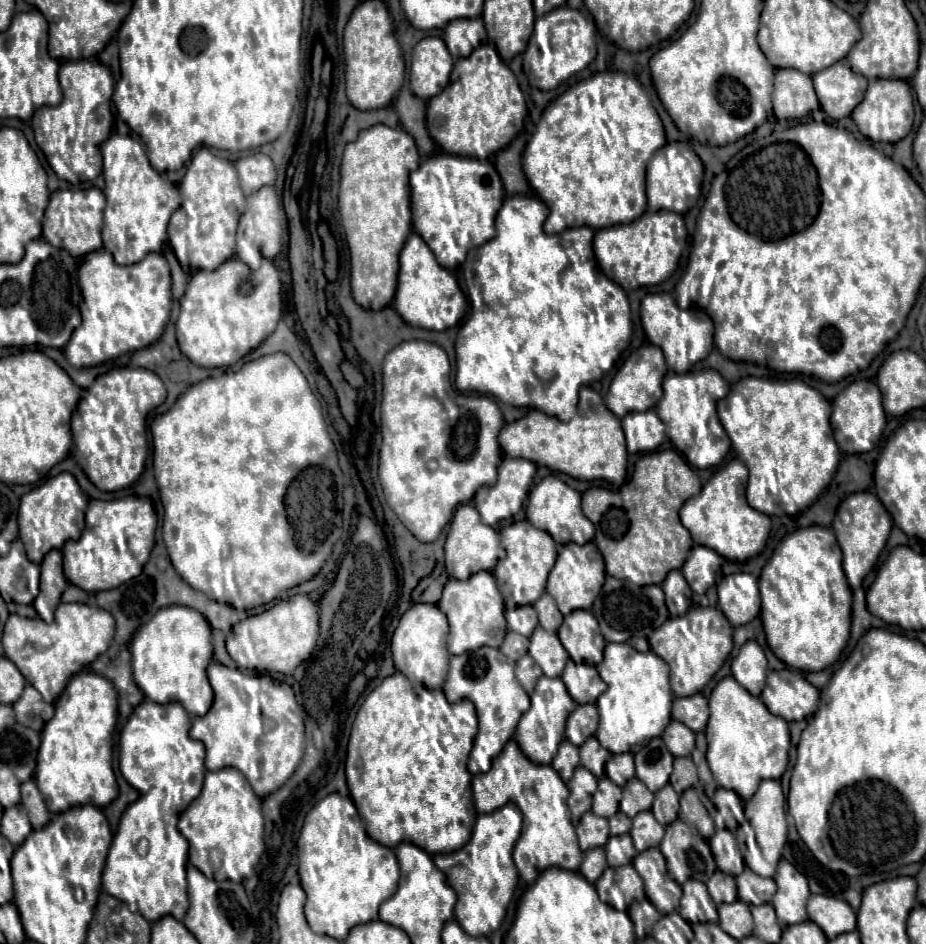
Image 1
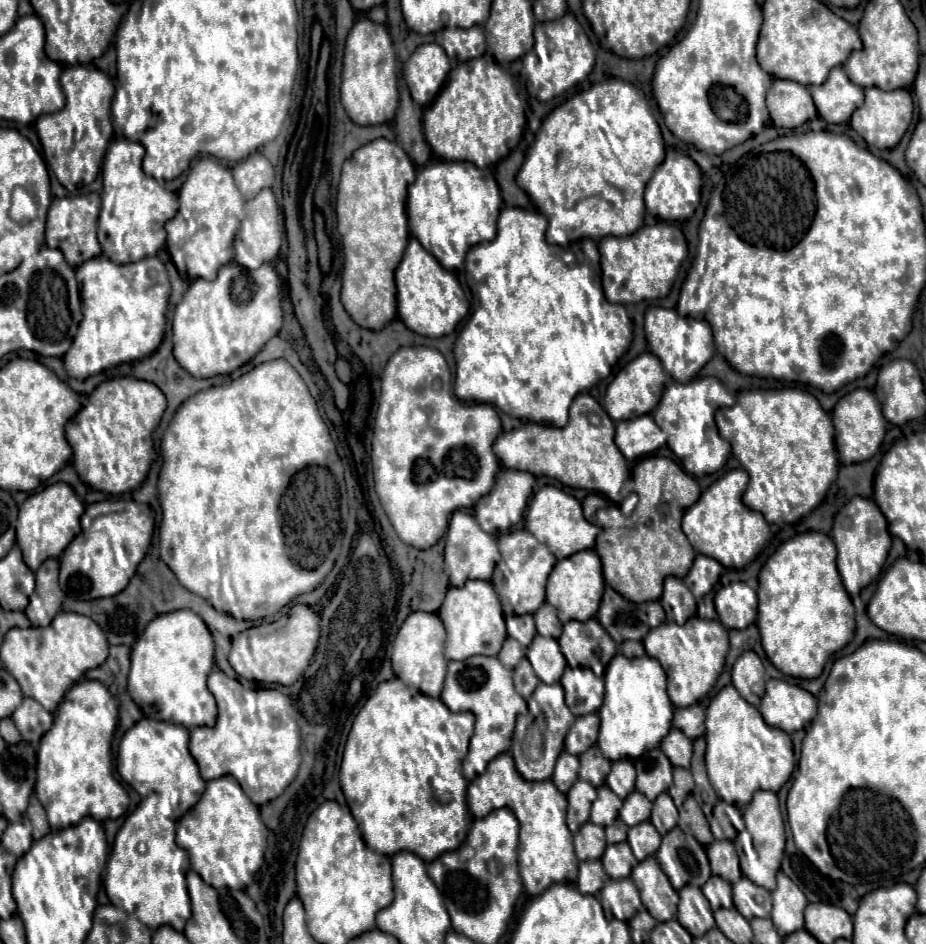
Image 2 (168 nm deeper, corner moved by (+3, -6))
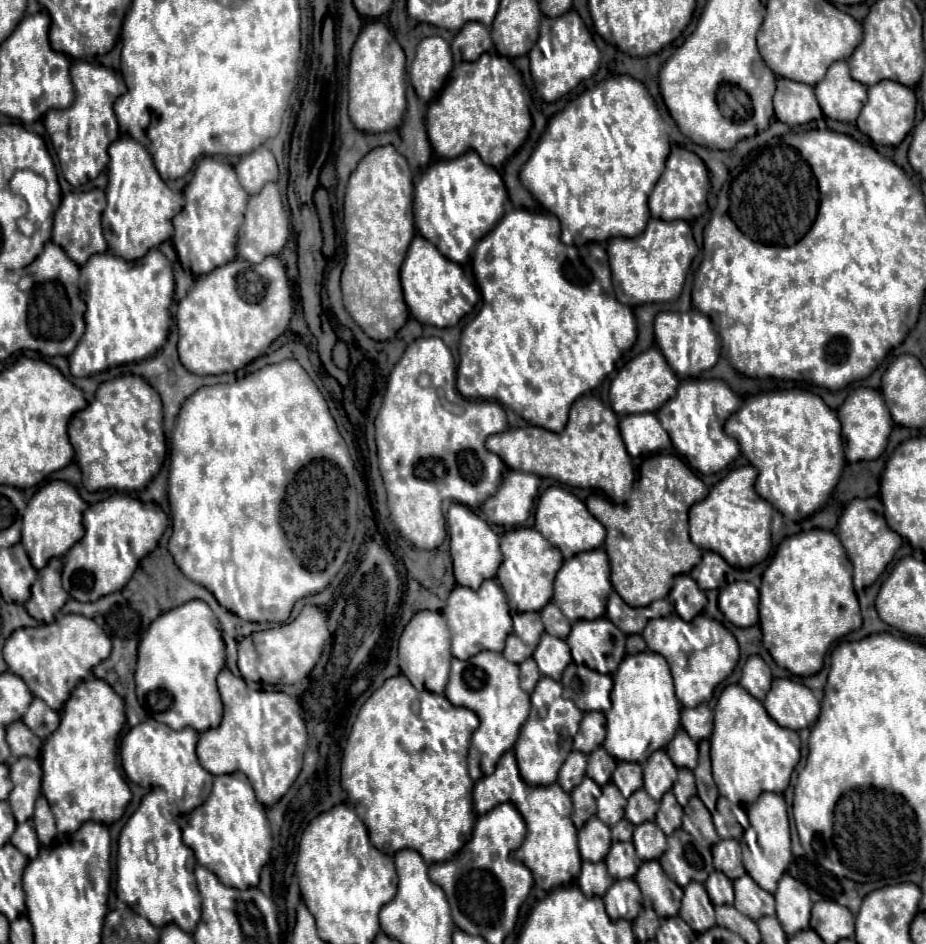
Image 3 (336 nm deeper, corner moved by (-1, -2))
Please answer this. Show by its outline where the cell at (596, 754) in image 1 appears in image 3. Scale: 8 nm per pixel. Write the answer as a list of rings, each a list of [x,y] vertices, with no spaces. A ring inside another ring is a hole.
[[[598,747],[596,751],[592,751],[592,753],[588,755],[586,775],[588,775],[590,779],[596,779],[596,783],[600,783],[600,787],[610,781],[614,769],[616,769],[616,759],[612,759],[612,757],[604,751],[604,747]]]

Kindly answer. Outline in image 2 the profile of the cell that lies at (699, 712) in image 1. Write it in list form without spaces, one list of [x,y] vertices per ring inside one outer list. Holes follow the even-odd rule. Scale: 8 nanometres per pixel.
[[[692,705],[692,707],[684,707],[684,709],[674,709],[674,719],[672,725],[680,731],[684,731],[684,735],[688,735],[690,739],[702,737],[704,735],[704,709],[700,705]]]

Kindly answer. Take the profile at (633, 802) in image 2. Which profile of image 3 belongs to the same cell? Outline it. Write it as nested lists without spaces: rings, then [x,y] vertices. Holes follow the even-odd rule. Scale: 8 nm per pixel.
[[[638,789],[628,799],[626,819],[634,825],[640,825],[640,823],[646,823],[646,821],[654,821],[656,811],[658,811],[658,803],[644,789]]]

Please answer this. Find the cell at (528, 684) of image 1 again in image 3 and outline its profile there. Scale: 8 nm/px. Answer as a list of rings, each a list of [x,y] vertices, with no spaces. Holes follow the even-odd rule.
[[[532,657],[520,663],[520,685],[526,693],[534,691],[538,679],[540,679],[540,671],[536,671],[536,661]]]

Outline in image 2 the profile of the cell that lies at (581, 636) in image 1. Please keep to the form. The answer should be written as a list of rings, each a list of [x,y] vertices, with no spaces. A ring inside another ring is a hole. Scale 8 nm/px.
[[[596,619],[568,621],[558,643],[570,667],[592,669],[598,677],[604,675],[618,647]]]

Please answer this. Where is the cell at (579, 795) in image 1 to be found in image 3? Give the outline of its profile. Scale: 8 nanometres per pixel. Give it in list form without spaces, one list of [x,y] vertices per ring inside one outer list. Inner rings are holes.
[[[584,777],[582,783],[570,795],[572,795],[572,803],[574,803],[574,817],[572,817],[572,821],[580,829],[590,817],[594,817],[594,813],[596,813],[596,799],[602,795],[602,791],[590,777]]]

